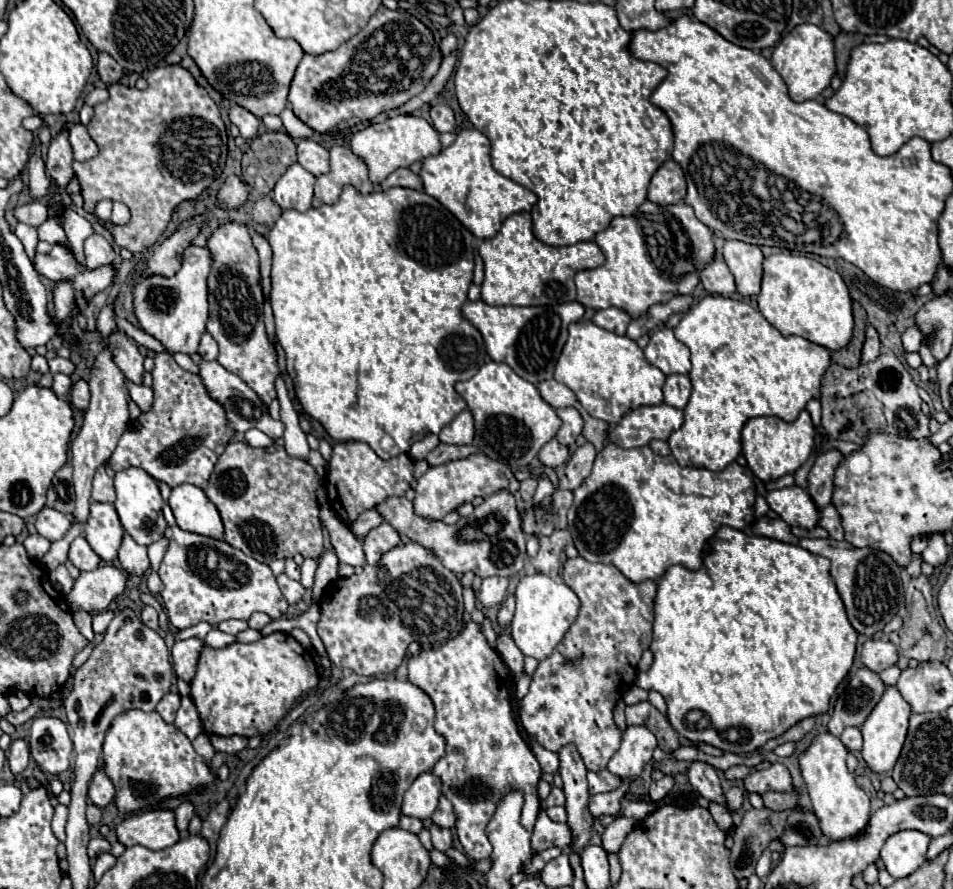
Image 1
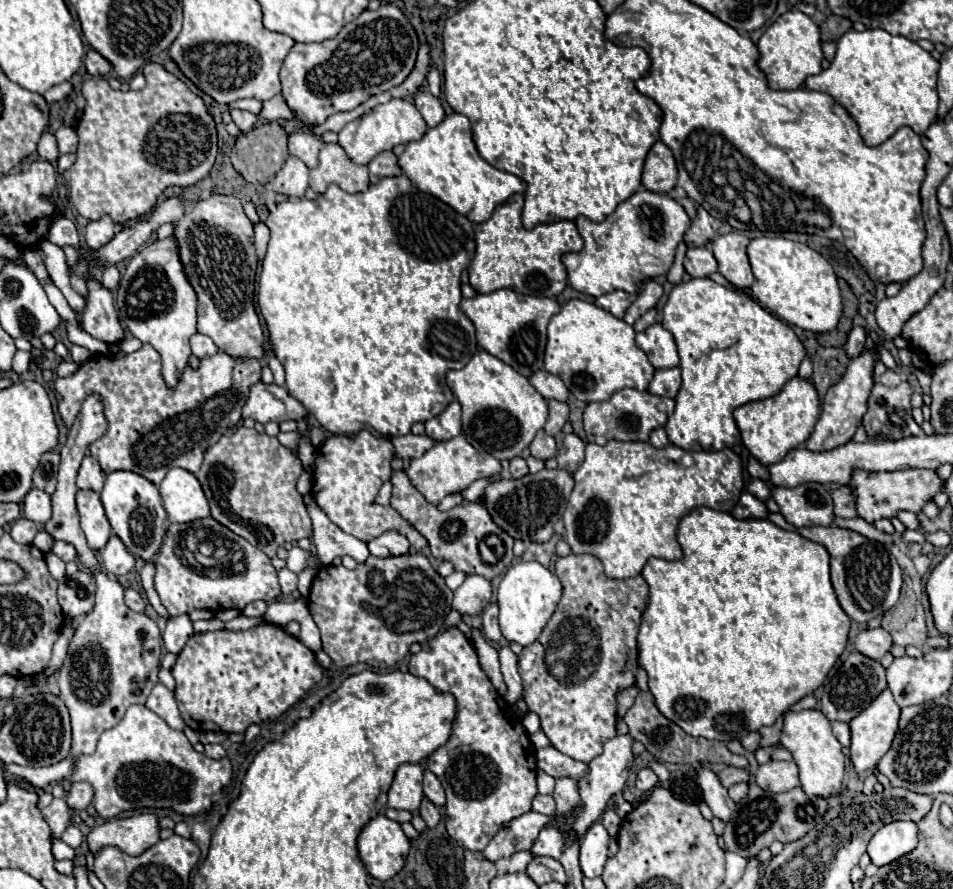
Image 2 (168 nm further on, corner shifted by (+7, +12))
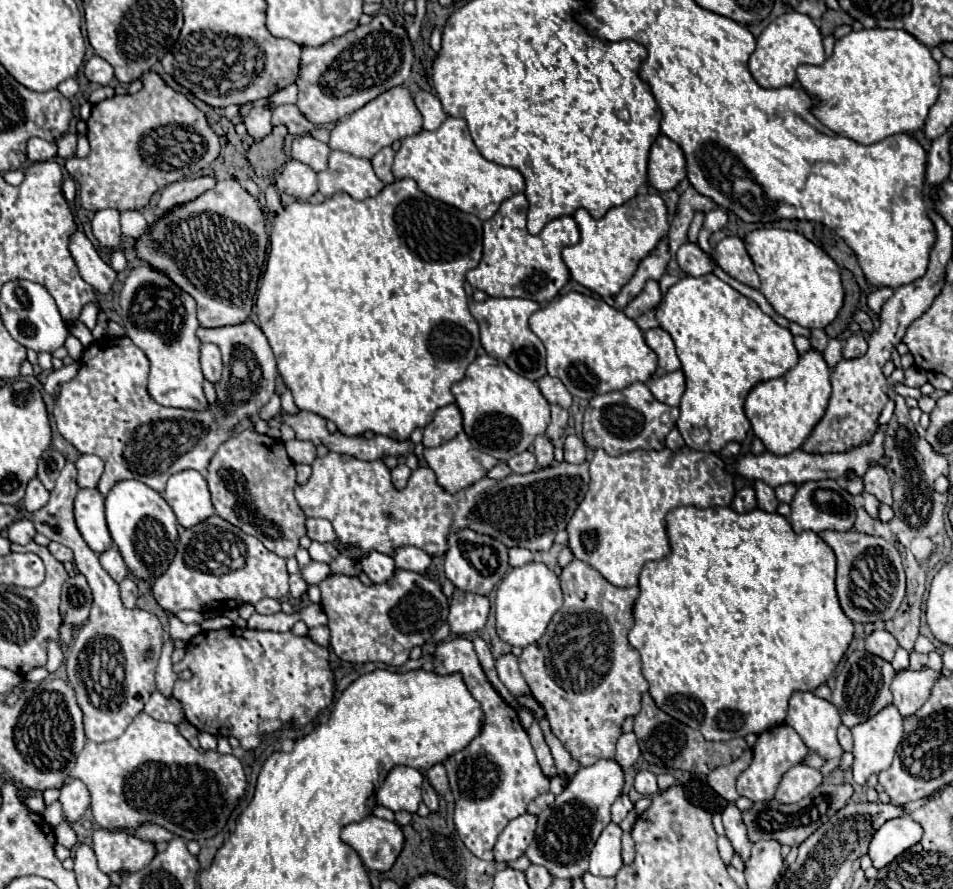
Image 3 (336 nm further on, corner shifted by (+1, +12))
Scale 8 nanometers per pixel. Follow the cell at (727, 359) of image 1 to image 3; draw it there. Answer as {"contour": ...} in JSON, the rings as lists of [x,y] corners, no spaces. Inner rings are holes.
{"contour":[[[705,274],[701,278],[685,276],[673,284],[657,310],[657,320],[659,326],[665,328],[675,340],[677,356],[683,364],[681,370],[687,380],[687,388],[679,404],[681,416],[677,420],[677,428],[685,444],[693,450],[719,452],[731,440],[743,442],[749,432],[749,420],[743,412],[743,404],[751,388],[755,388],[755,384],[785,376],[799,362],[799,352],[793,344],[793,334],[789,328],[779,326],[753,300],[733,290],[715,274]]]}

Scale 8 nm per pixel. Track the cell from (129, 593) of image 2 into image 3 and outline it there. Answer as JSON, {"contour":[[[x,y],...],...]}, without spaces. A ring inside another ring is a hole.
{"contour":[[[125,578],[125,580],[121,582],[121,600],[123,600],[123,604],[125,604],[127,608],[135,608],[139,596],[141,596],[141,594],[139,594],[137,584],[135,584],[131,578]]]}

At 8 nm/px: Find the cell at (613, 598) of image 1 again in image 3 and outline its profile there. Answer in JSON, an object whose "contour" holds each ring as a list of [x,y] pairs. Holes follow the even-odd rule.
{"contour":[[[571,560],[569,566],[563,568],[561,588],[565,598],[563,606],[551,618],[541,640],[523,648],[519,668],[533,698],[545,708],[553,734],[571,752],[571,756],[581,762],[581,766],[591,766],[599,758],[615,756],[615,742],[621,736],[623,720],[641,710],[641,696],[649,690],[641,672],[639,652],[629,646],[627,638],[633,628],[633,604],[639,598],[639,588],[617,588],[583,560]]]}

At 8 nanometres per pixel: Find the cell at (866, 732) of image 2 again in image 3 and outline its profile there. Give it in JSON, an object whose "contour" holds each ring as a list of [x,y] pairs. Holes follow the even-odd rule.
{"contour":[[[889,704],[879,714],[865,720],[863,724],[853,726],[851,732],[853,732],[853,740],[855,740],[855,748],[853,748],[855,760],[853,760],[853,768],[851,768],[853,780],[863,786],[871,774],[879,774],[881,770],[889,768],[895,748],[899,746],[899,742],[903,738],[903,716],[897,712],[897,708],[893,704]]]}

